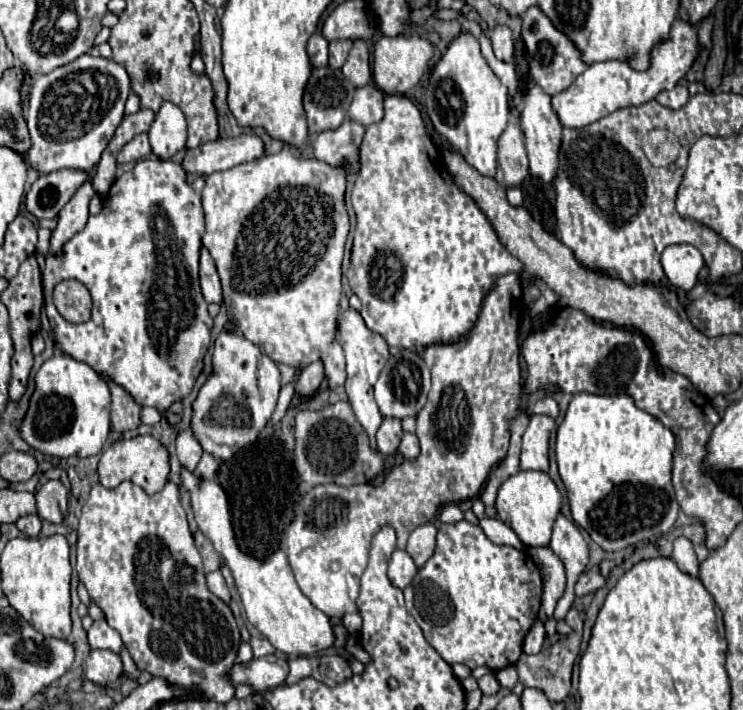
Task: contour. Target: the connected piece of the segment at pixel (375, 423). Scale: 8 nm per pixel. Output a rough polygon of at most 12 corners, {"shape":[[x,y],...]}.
{"shape":[[356,310],[340,316],[346,394],[370,436],[382,422],[374,384],[390,352]]}

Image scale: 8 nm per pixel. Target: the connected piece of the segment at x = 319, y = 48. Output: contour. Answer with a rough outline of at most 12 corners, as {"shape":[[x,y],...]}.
{"shape":[[320,32],[308,40],[316,68],[328,64],[328,40]]}

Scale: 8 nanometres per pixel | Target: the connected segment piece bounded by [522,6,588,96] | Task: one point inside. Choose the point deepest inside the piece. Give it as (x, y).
(554, 64)

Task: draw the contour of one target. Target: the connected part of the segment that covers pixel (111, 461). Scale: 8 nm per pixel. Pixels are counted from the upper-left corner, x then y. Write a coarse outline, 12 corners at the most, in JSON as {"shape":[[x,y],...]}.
{"shape":[[152,436],[114,442],[98,464],[100,484],[164,488],[168,452]]}

